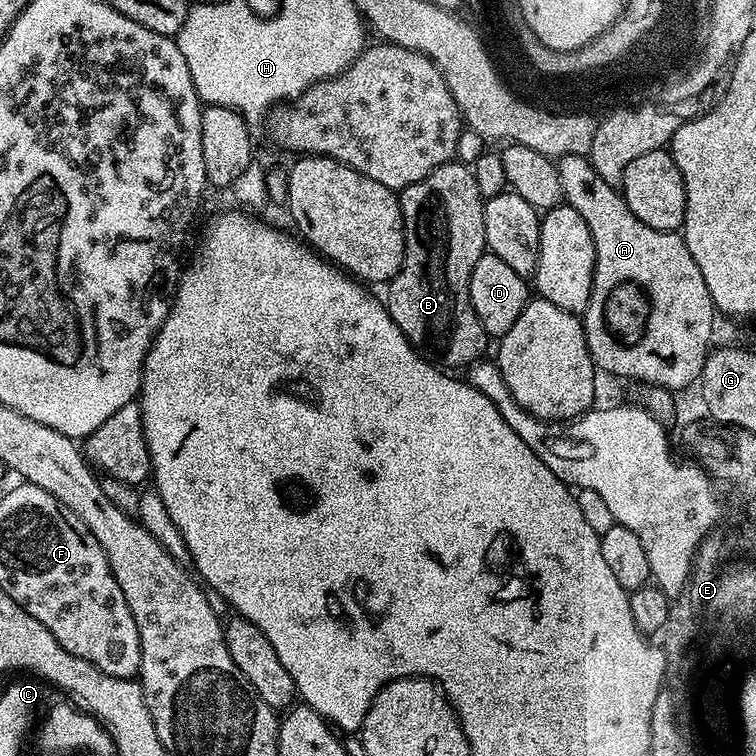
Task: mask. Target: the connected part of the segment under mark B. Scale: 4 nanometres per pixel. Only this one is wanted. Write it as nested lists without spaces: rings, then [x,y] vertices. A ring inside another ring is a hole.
[[[459,162],[438,166],[433,172],[426,174],[426,178],[399,189],[398,195],[405,223],[404,261],[396,277],[386,285],[386,307],[390,318],[412,343],[413,348],[431,354],[441,365],[449,369],[471,366],[483,357],[480,355],[487,350],[490,343],[487,330],[482,326],[482,322],[478,322],[478,314],[474,314],[472,303],[468,301],[470,274],[478,258],[486,251],[485,197],[480,195],[471,167]],[[423,208],[441,208],[448,224],[412,224],[423,218]]]

